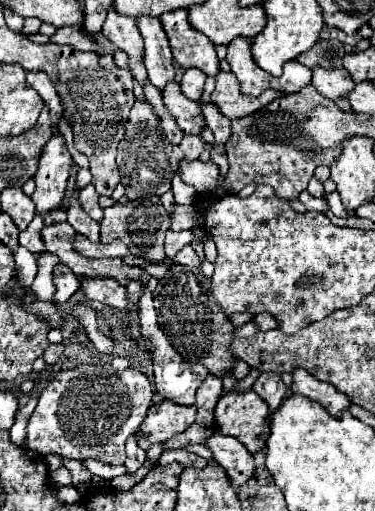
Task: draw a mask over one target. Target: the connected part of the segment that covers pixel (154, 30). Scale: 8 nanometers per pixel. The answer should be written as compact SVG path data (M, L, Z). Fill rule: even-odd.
M137 17L137 27L139 33L145 41L145 67L149 81L163 89L167 81L173 79L175 69L173 69L173 57L171 57L171 47L167 41L167 35L163 33L163 27L159 19L155 17Z

